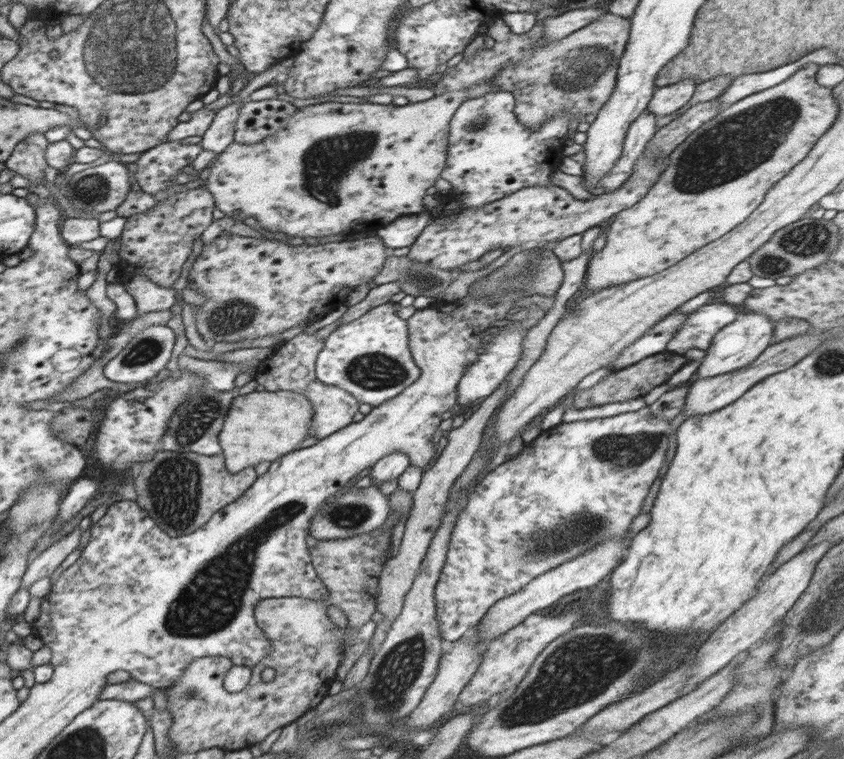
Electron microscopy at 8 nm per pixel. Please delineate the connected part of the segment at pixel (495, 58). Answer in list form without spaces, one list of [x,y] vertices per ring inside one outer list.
[[[603,13],[598,20],[571,35],[547,43],[543,43],[544,29],[543,20],[528,32],[516,34],[498,16],[485,30],[494,38],[494,46],[490,50],[477,50],[476,56],[464,58],[454,68],[447,69],[439,82],[432,85],[434,94],[438,96],[465,90],[470,99],[498,90],[511,92],[517,108],[516,118],[528,128],[538,128],[559,112],[570,114],[570,121],[578,114],[582,117],[589,113],[596,116],[616,86],[619,61],[629,39],[631,19]]]

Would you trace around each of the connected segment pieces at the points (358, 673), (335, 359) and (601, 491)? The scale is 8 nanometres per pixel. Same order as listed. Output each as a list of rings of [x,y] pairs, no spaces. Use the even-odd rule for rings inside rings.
[[[507,376],[507,378],[500,383],[500,386],[495,388],[490,396],[486,397],[486,400],[480,404],[480,408],[478,408],[460,428],[452,429],[445,434],[448,442],[446,442],[446,447],[442,450],[440,458],[438,458],[436,464],[422,476],[422,482],[419,484],[419,488],[413,492],[413,505],[405,523],[406,532],[404,532],[404,538],[400,540],[402,544],[400,544],[398,554],[386,560],[380,578],[377,580],[375,610],[383,614],[383,621],[377,624],[366,652],[364,652],[350,668],[350,672],[348,672],[348,675],[344,678],[344,689],[352,688],[364,680],[364,676],[368,674],[371,657],[380,648],[391,624],[401,613],[406,593],[411,589],[415,581],[436,530],[441,526],[442,514],[444,514],[443,510],[445,509],[451,486],[458,477],[462,476],[462,472],[469,466],[476,451],[479,449],[480,443],[483,440],[484,428],[486,428],[486,424],[488,420],[490,420],[490,416],[494,414],[496,407],[502,403],[502,398],[506,397],[508,385],[509,380]]]
[[[391,300],[365,312],[360,318],[339,325],[325,340],[315,360],[316,378],[324,384],[337,386],[350,393],[360,404],[380,407],[385,401],[394,398],[408,388],[421,375],[421,368],[415,363],[408,340],[407,320],[398,317],[398,306]]]
[[[646,406],[636,412],[626,412],[609,418],[561,423],[559,426],[543,431],[538,437],[531,437],[530,442],[524,445],[523,450],[517,456],[504,462],[496,470],[492,470],[490,474],[486,474],[475,486],[471,495],[467,496],[465,507],[457,516],[452,536],[450,536],[446,560],[436,581],[434,591],[435,604],[437,605],[435,619],[439,622],[441,638],[450,642],[462,639],[468,631],[477,626],[483,614],[486,614],[486,611],[500,599],[522,590],[537,576],[580,556],[594,546],[600,545],[612,537],[626,535],[626,532],[631,528],[632,520],[641,513],[640,509],[644,504],[644,498],[648,496],[650,486],[654,484],[654,480],[660,477],[660,470],[664,466],[669,449],[668,445],[673,442],[670,434],[671,422],[658,419],[658,416],[652,415],[650,408]]]

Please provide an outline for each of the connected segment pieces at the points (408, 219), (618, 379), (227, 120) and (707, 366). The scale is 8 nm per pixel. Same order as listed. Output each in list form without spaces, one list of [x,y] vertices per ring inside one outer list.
[[[427,210],[420,214],[402,215],[386,226],[377,229],[376,236],[382,240],[388,250],[404,248],[404,246],[411,247],[432,218],[430,211]]]
[[[672,351],[659,352],[658,354],[643,358],[640,362],[627,366],[626,368],[614,370],[606,378],[603,378],[598,384],[578,391],[574,395],[573,407],[578,409],[603,406],[614,402],[626,402],[628,400],[643,398],[650,393],[653,388],[666,383],[669,378],[682,368],[688,359],[684,355]]]
[[[248,99],[236,101],[217,110],[208,130],[202,135],[200,145],[203,150],[211,150],[211,152],[220,154],[230,143],[234,142],[239,108],[246,100]]]
[[[755,312],[739,313],[734,322],[724,326],[714,335],[706,350],[705,357],[694,373],[693,379],[712,378],[746,368],[771,345],[773,328],[774,322],[771,322],[763,314],[756,314]]]

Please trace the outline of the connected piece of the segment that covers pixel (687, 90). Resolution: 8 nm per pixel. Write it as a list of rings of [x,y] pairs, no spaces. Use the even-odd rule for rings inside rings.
[[[687,78],[676,84],[656,87],[647,109],[657,118],[672,114],[692,98],[697,84],[693,78]]]

